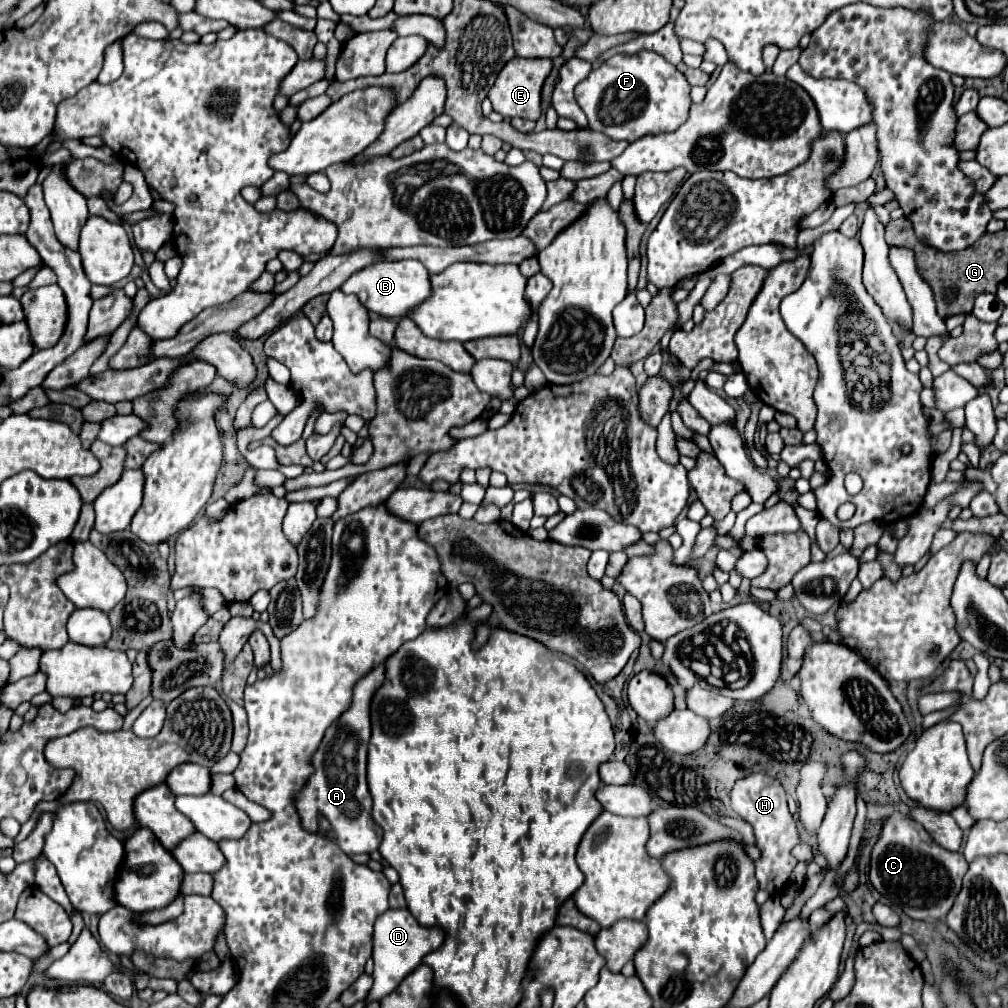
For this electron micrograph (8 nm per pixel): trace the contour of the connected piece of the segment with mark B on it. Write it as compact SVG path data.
M414 259L380 261L376 265L368 265L352 273L340 289L344 293L354 293L368 311L382 315L382 317L396 319L396 317L406 317L412 305L430 297L430 279L428 279L426 267L420 261L414 261Z

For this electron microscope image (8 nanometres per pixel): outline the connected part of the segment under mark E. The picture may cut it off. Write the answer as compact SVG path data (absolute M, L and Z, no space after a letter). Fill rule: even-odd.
M514 57L504 65L500 75L496 77L494 87L488 93L488 99L492 101L494 111L500 115L512 119L512 117L522 117L522 119L532 119L536 121L542 115L542 85L546 77L552 71L552 61L548 59L520 59Z

